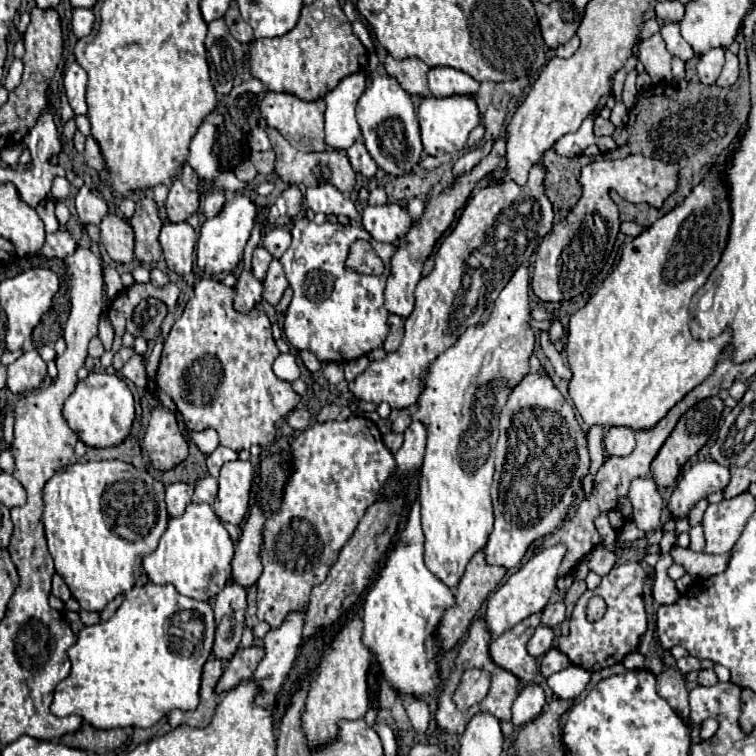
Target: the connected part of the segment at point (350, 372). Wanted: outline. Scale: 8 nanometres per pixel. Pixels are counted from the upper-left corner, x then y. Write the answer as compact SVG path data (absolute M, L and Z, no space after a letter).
M362 356L362 358L346 362L346 380L354 380L358 374L362 374L368 368L368 364L370 364L368 356Z

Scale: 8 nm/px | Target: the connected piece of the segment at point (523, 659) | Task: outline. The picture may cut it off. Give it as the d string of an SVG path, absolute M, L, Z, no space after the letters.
M532 614L514 628L506 630L500 638L492 640L490 644L490 658L494 660L494 664L512 672L522 682L532 682L538 672L536 658L528 656L526 652L526 642L538 626L540 626L540 616Z

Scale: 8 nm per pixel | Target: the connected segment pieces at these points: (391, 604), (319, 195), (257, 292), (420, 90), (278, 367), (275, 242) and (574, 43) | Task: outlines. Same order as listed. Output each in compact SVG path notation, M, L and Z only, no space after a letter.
M416 510L406 522L406 528L398 532L392 548L386 552L382 568L364 598L362 616L362 642L378 658L382 672L388 676L394 690L398 694L412 694L418 698L432 692L440 682L434 632L442 612L454 606L452 590L424 566L422 542L420 514Z
M322 184L322 186L316 186L316 188L308 188L304 198L306 198L308 208L312 208L314 212L336 214L336 216L344 214L350 220L358 218L358 210L356 210L354 202L332 184Z
M244 262L242 272L238 276L238 282L234 286L236 290L236 298L234 298L234 308L242 314L248 314L256 302L260 302L262 298L262 282L254 278L250 264Z
M386 56L384 68L390 76L394 76L400 86L410 94L410 96L432 96L428 88L428 66L420 58L406 58L406 60L396 60L392 56Z
M280 354L274 362L274 374L280 380L286 380L286 382L298 380L300 378L300 368L296 364L296 358L292 354Z
M274 228L274 230L266 232L262 244L264 244L264 248L266 248L274 258L280 258L280 256L288 250L290 240L292 240L292 236L290 236L288 230L284 230L284 228Z
M574 36L572 40L568 40L566 44L562 44L562 46L556 48L556 56L560 56L560 58L570 58L570 56L578 50L578 46L580 46L580 38Z

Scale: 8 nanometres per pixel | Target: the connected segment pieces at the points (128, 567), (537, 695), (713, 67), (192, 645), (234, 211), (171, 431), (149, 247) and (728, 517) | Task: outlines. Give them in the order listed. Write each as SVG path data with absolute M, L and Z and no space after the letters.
M122 460L76 462L58 470L44 486L43 523L48 538L48 550L54 558L56 572L68 584L72 596L84 610L100 612L112 598L126 594L142 574L142 558L156 550L156 544L166 530L168 512L164 504L164 484L148 472L138 472Z
M528 684L518 698L514 700L512 706L512 722L516 728L520 728L522 724L534 720L544 706L544 690L538 684Z
M712 48L710 52L702 54L698 60L698 78L702 84L714 84L720 76L720 70L724 66L724 50L722 48Z
M148 582L146 586L134 586L124 602L120 604L120 608L116 610L116 614L106 620L106 622L100 622L96 626L86 626L84 630L78 632L78 640L74 646L68 648L68 656L70 656L70 662L72 662L72 672L68 678L64 678L56 690L54 690L54 702L50 706L52 714L54 716L70 716L70 714L76 714L76 716L82 716L88 724L92 724L94 728L104 728L104 730L110 730L110 728L126 728L126 726L140 726L140 728L148 728L152 724L156 724L160 718L164 718L170 710L194 710L200 702L198 698L198 690L200 690L200 676L202 676L202 666L204 662L208 660L208 656L212 654L212 642L214 642L214 612L212 612L212 606L208 602L202 602L202 600L192 600L192 598L186 598L186 596L180 596L180 592L176 592L176 588L172 584L152 584Z
M238 192L232 200L224 204L220 214L216 214L212 220L206 220L200 228L200 238L196 244L198 254L198 266L206 274L222 274L222 272L236 272L238 264L244 254L244 246L250 238L252 226L256 218L256 204L246 192Z
M155 407L144 434L144 448L158 470L170 470L188 456L188 446L175 413Z
M150 196L136 202L136 212L132 216L132 228L136 234L136 258L142 262L154 262L162 256L158 234L162 220L158 218L158 208Z
M748 492L734 496L730 500L722 500L718 504L710 504L702 520L706 536L704 552L706 554L728 552L736 544L752 512L754 512L754 498Z

